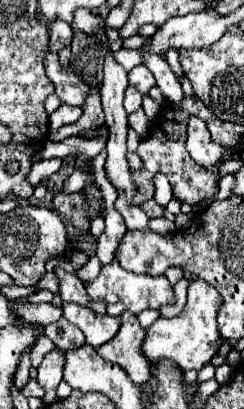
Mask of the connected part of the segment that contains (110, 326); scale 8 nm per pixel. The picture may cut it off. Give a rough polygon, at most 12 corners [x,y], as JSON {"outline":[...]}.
{"outline":[[62,303],[64,317],[78,319],[86,343],[100,347],[120,327],[112,315]]}

